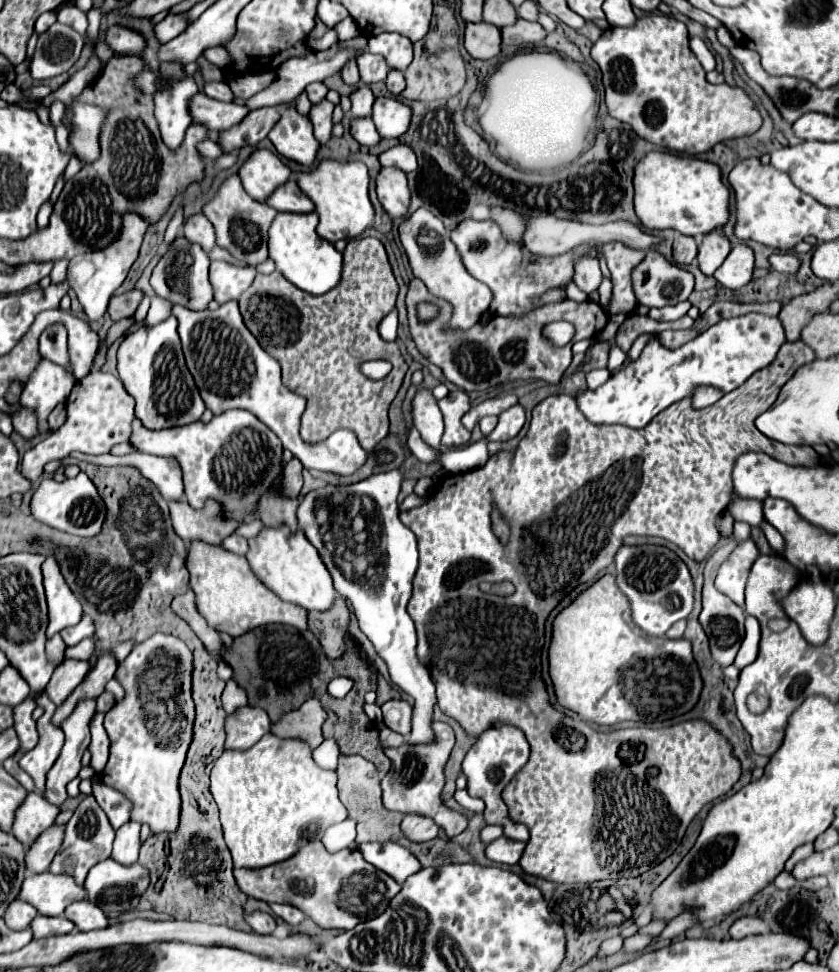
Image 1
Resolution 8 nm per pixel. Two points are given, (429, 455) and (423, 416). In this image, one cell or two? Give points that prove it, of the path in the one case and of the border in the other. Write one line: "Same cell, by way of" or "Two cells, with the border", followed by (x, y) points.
Two cells, with the border (413, 426), (417, 427), (417, 430), (420, 432), (420, 435), (422, 436), (422, 439), (429, 446), (432, 446), (432, 449), (438, 451)

